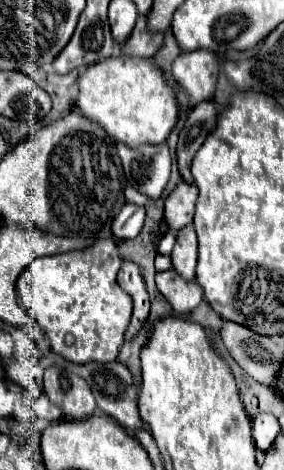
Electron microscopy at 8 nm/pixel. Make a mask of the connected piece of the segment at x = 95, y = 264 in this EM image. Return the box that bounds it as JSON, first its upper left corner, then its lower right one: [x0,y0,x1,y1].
[19,239,133,363]

